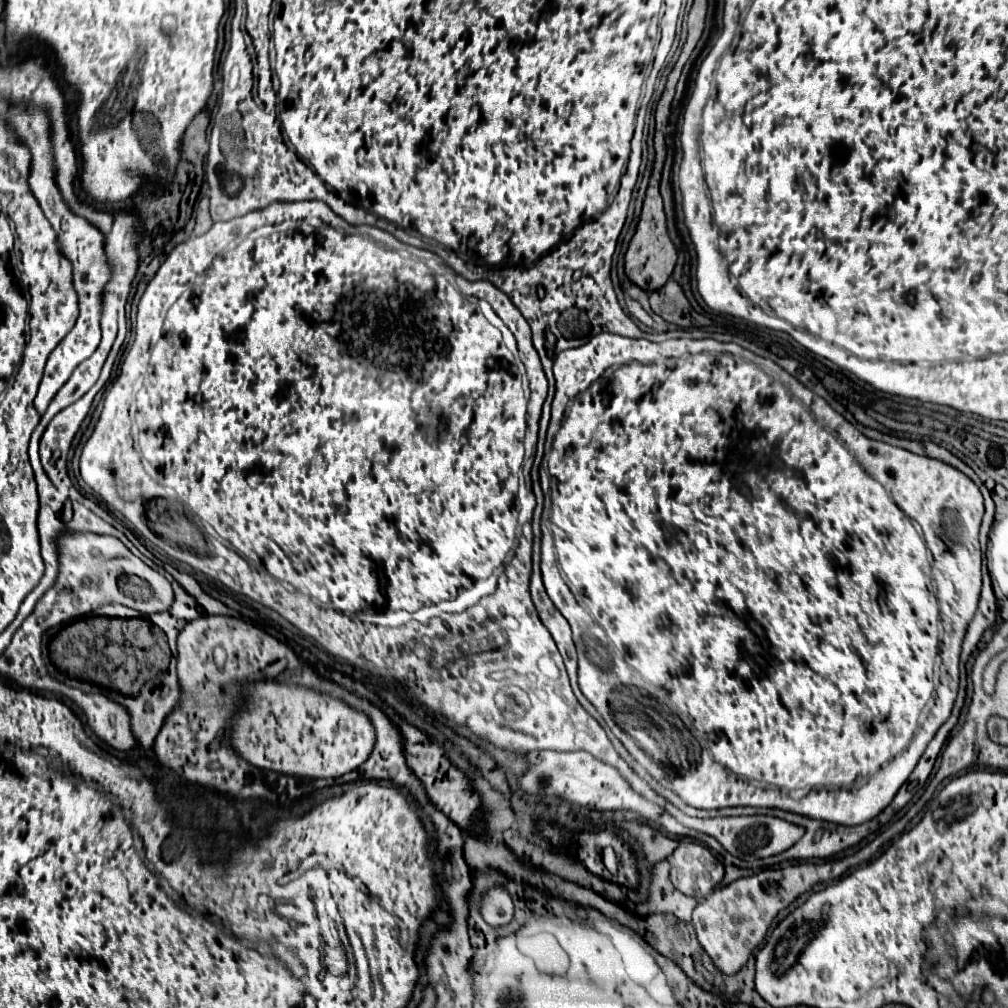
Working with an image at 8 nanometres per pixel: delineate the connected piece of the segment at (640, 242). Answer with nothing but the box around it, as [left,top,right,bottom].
[626,170,676,292]

